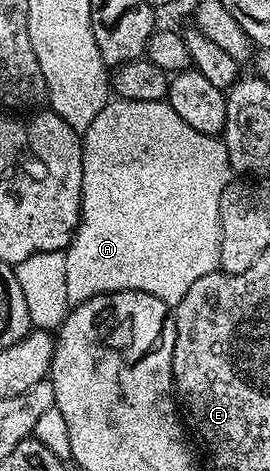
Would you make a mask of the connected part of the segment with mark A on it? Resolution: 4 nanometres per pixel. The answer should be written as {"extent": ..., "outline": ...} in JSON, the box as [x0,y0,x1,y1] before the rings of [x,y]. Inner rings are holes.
{"extent":[64,98,231,306],"outline":[[[120,98],[110,99],[109,103],[95,114],[95,122],[87,126],[81,141],[83,154],[83,190],[81,191],[81,220],[73,233],[73,241],[64,249],[67,258],[67,302],[76,306],[108,292],[142,292],[162,300],[164,304],[175,306],[191,290],[191,285],[199,282],[203,274],[218,271],[221,263],[221,199],[223,190],[231,183],[229,155],[224,139],[207,134],[199,134],[175,114],[173,107],[165,100],[135,102]]]}

